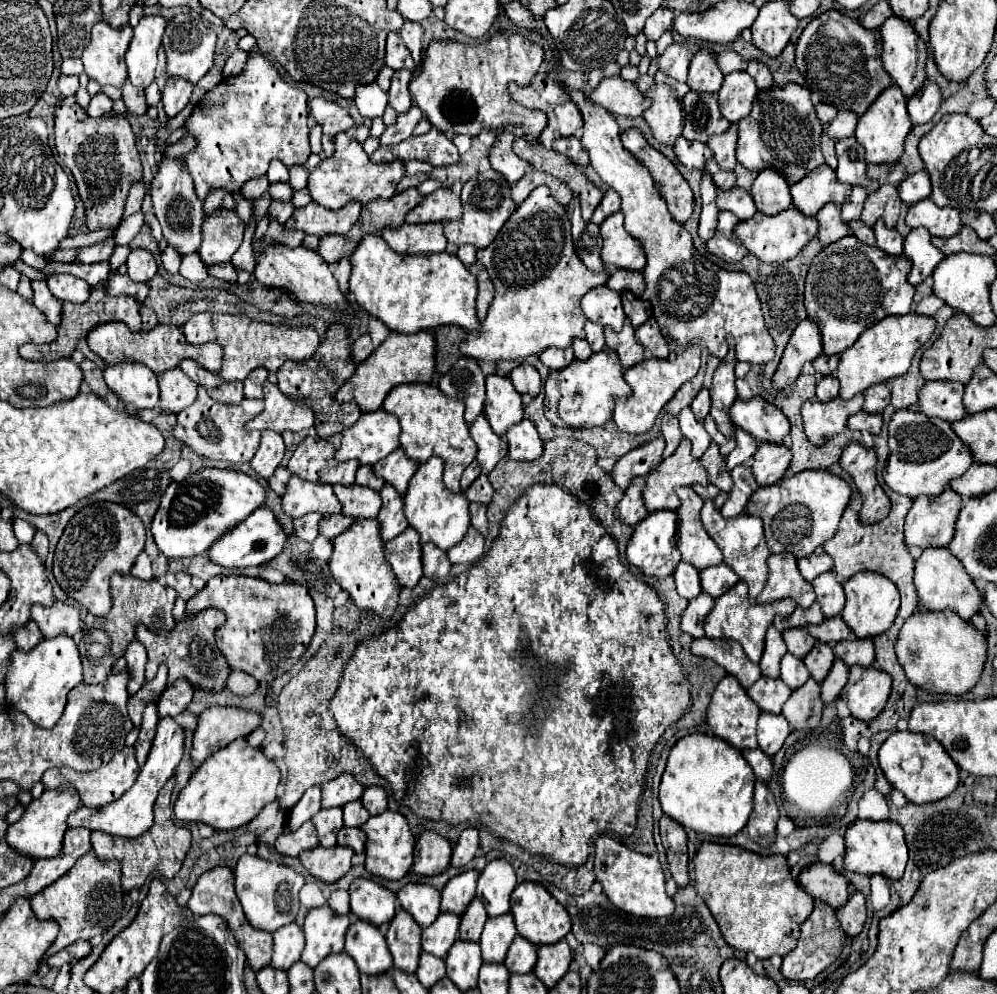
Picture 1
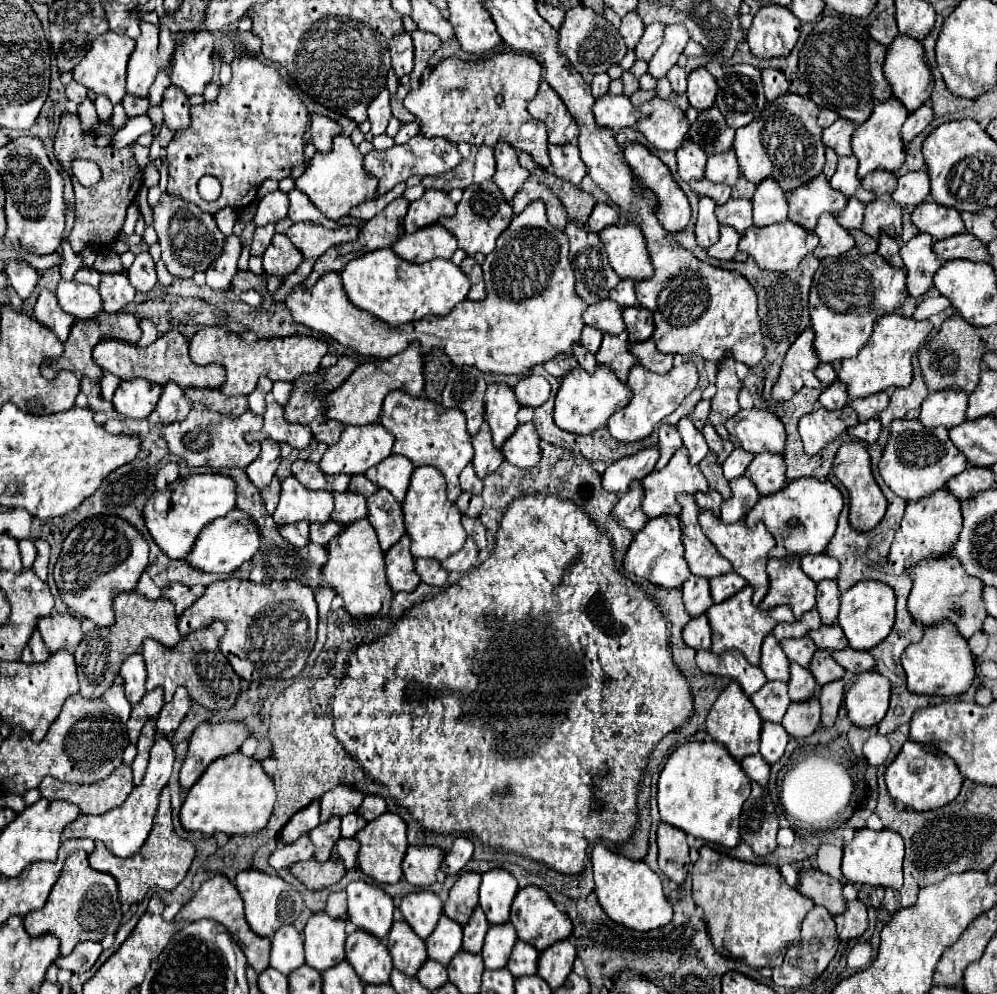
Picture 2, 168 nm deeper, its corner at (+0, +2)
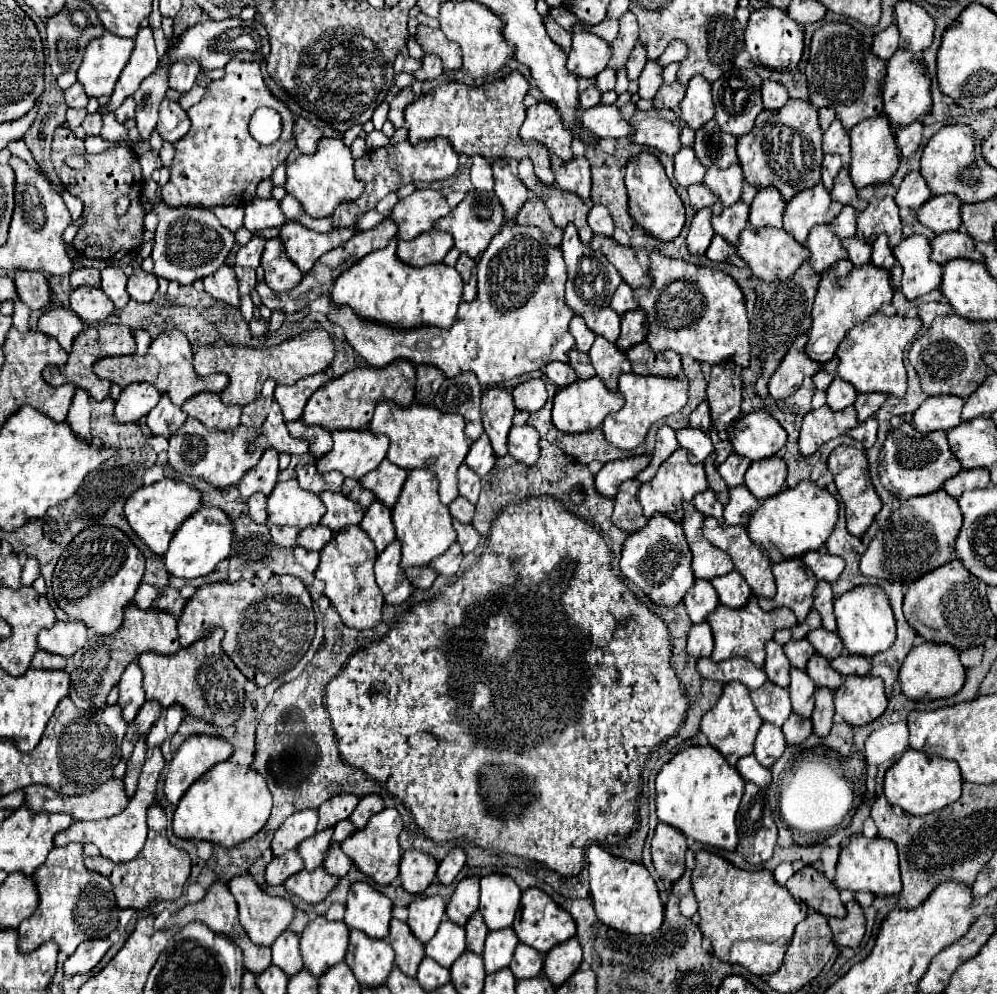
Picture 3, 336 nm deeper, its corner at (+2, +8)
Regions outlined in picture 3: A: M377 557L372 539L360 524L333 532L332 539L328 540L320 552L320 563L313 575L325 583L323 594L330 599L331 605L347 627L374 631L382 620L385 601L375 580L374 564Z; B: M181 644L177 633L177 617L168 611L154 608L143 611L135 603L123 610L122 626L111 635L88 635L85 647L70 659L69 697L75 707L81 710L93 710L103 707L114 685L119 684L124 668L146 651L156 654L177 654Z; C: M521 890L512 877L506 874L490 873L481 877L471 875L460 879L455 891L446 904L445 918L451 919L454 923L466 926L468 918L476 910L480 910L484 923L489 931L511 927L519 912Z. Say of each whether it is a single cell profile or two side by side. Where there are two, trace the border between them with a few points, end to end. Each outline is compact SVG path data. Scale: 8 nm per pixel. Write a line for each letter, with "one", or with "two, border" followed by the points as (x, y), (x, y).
A: one
B: one
C: two, border (481, 878), (478, 883), (479, 909)

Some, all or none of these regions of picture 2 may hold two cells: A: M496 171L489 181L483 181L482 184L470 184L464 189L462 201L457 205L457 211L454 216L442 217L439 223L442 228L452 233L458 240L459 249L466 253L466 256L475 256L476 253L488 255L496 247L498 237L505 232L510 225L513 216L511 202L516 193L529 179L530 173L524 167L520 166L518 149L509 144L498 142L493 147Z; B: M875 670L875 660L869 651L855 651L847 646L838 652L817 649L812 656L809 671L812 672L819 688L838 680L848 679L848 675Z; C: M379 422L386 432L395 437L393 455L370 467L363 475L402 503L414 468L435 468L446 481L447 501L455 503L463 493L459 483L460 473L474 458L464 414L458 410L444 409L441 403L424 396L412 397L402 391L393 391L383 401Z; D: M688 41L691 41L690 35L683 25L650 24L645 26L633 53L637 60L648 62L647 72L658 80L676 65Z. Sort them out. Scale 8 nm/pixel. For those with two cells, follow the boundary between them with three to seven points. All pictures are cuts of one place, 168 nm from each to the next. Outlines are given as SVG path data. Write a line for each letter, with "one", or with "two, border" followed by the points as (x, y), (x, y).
A: two, border (490, 180), (501, 192), (510, 204)
B: two, border (831, 652), (833, 659), (848, 674)
C: two, border (393, 454), (402, 455), (415, 467)
D: two, border (665, 26), (663, 28), (662, 42), (648, 62)

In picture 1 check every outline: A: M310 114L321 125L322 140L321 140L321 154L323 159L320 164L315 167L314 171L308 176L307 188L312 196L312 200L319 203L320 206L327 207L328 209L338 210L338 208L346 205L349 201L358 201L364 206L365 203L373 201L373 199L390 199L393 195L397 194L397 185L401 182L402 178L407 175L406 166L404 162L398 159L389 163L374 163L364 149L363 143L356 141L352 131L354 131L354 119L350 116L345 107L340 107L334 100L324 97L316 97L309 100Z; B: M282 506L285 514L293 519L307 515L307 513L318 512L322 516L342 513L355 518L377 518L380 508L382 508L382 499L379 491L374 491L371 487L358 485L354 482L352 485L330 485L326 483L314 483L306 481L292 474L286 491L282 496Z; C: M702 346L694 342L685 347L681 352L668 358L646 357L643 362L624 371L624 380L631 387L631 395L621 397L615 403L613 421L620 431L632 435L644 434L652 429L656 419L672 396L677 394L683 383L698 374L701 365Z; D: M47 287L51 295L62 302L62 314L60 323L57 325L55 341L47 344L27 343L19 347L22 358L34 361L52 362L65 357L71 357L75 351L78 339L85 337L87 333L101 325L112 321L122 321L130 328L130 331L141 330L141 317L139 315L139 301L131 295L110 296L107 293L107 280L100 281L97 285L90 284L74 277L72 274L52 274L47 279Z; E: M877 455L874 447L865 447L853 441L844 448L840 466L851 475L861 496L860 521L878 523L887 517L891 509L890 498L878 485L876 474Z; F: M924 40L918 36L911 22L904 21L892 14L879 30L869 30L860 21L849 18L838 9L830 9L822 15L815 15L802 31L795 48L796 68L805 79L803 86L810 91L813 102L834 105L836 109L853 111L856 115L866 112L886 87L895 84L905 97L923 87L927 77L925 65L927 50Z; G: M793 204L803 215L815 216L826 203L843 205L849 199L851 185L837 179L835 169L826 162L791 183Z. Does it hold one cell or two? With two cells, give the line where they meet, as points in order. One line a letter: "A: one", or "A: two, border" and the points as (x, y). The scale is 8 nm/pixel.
A: two, border (349, 132), (341, 131), (333, 139), (333, 153), (323, 157)
B: two, border (333, 486), (332, 490), (341, 505), (341, 512)
C: one
D: two, border (91, 286), (85, 300), (81, 302), (62, 302)
E: one
F: two, border (879, 29), (881, 37), (881, 64), (893, 83)
G: one

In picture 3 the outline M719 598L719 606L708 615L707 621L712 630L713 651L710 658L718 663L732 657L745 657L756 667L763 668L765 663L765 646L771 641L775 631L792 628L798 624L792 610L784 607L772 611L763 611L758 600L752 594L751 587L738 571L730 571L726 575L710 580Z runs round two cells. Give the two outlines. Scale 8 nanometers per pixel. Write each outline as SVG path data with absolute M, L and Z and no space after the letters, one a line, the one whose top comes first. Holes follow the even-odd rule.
M730 571L726 575L710 580L716 594L718 594L719 604L732 609L744 606L752 594L751 587L738 571Z
M750 594L746 604L738 609L719 604L716 610L708 615L707 621L713 636L714 645L710 655L713 661L718 663L739 656L749 659L749 662L761 668L765 663L766 643L773 639L775 631L792 628L798 624L796 616L788 608L780 607L772 611L763 611L758 605L758 600L754 594Z

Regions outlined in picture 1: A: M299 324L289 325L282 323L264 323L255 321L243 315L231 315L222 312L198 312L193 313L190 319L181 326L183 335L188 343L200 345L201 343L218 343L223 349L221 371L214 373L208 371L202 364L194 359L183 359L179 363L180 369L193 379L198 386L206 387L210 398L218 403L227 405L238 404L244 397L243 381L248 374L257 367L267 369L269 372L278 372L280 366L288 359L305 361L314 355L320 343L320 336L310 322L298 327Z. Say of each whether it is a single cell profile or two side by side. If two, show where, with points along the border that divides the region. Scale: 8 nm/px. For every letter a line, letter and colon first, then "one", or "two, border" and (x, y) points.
A: two, border (219, 372), (225, 380), (236, 379), (242, 381)

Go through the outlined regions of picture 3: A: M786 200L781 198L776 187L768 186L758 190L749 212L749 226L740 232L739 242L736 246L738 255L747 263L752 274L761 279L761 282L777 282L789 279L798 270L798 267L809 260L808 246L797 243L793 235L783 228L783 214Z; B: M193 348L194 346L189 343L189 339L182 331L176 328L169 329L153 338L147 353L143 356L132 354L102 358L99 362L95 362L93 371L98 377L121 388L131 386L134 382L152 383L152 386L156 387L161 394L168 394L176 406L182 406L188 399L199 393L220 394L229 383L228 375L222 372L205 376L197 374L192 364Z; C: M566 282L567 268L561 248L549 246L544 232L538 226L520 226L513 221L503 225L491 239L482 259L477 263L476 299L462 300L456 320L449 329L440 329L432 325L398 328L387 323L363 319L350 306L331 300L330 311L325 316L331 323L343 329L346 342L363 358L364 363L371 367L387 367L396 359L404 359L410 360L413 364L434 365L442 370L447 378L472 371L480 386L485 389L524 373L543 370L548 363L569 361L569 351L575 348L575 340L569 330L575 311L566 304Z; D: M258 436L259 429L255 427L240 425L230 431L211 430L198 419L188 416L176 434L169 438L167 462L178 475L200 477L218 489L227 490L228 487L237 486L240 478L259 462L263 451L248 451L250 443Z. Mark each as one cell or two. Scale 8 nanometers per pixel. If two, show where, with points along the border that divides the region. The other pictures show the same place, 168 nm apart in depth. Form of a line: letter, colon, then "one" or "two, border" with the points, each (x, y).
A: two, border (749, 226), (759, 228), (768, 225), (782, 228)
B: one
C: one
D: one

